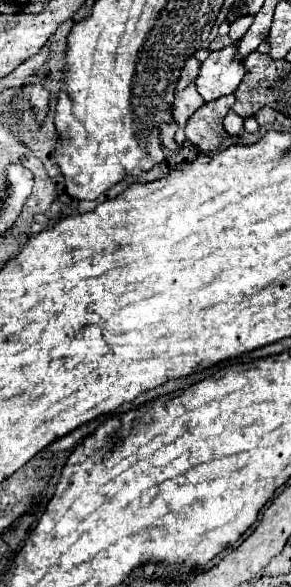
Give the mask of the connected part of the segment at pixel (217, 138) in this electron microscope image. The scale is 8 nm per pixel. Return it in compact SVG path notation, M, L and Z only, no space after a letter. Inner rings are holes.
M235 95L219 97L211 103L205 103L187 121L185 135L201 153L211 153L219 149L227 139L227 131L223 129L223 119L233 103L235 103Z

